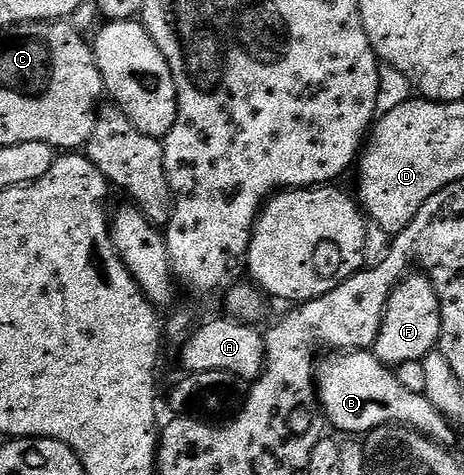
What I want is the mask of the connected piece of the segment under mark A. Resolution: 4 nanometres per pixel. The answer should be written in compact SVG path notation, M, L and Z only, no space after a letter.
M228 319L229 321L209 321L206 325L198 324L194 332L184 338L181 349L181 365L186 374L202 373L203 371L223 371L229 373L238 382L252 383L261 376L265 368L265 338L262 330L252 329L252 324L241 319Z

